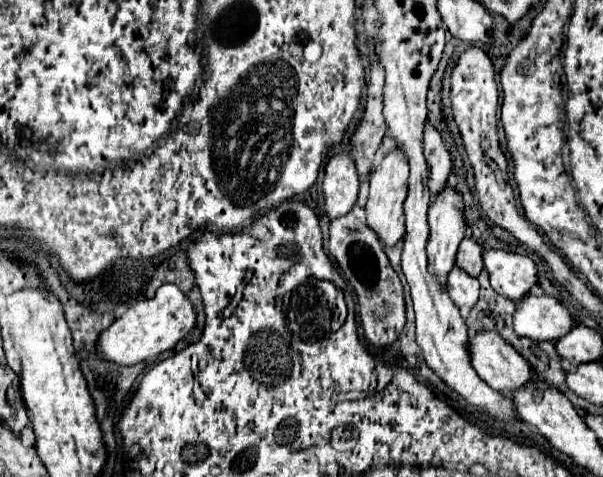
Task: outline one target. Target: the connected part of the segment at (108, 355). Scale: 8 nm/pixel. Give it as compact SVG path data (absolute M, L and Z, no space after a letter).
M166 283L156 291L152 299L132 305L122 317L118 317L112 323L112 327L100 335L98 351L100 357L114 361L118 365L136 365L172 349L194 327L196 327L196 313L192 301L176 285Z

